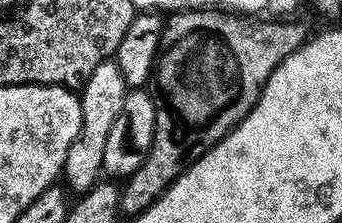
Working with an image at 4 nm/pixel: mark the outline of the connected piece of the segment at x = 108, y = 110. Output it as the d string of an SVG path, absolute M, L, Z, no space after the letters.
M113 60L99 64L99 68L95 68L84 86L80 87L81 127L79 136L71 144L65 156L63 171L64 185L70 191L73 189L74 195L80 196L92 186L97 185L99 175L102 173L101 161L103 160L103 148L107 144L107 132L111 128L111 120L115 120L115 116L119 116L119 108L123 108L126 93L127 87L123 80L123 74L119 72L117 63Z

